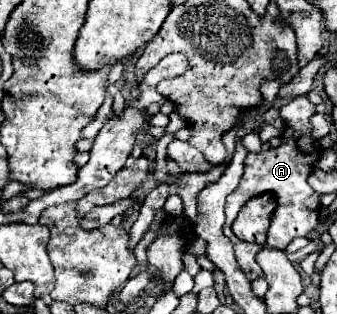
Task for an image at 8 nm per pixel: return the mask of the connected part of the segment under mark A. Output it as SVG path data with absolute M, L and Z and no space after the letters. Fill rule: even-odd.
M296 97L280 109L280 115L286 121L282 145L276 149L274 147L262 149L262 153L248 153L248 161L246 161L246 169L240 179L240 185L234 193L230 193L226 197L226 207L224 207L224 211L226 211L224 235L232 241L238 267L244 271L244 275L248 277L250 283L264 275L256 263L256 253L262 249L262 245L242 241L232 233L232 223L234 223L238 211L242 209L242 205L250 197L260 195L260 193L272 193L278 199L278 207L274 211L270 231L268 231L268 237L264 243L270 249L284 249L292 239L306 237L312 229L316 229L318 215L320 215L320 203L318 203L320 195L308 185L308 175L314 169L312 165L320 157L320 149L314 147L314 139L310 137L310 117L314 115L314 105L306 97Z

